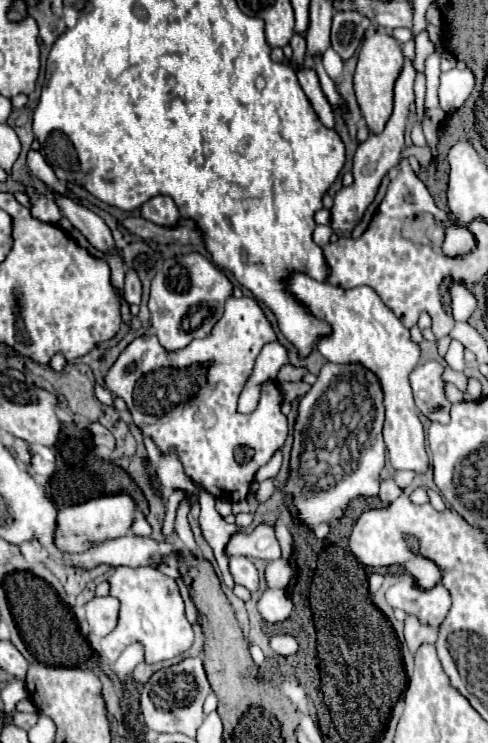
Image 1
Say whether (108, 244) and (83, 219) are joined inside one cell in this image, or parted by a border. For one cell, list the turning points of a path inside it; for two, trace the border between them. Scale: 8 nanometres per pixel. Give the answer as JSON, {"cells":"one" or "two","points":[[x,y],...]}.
{"cells":"one","points":[[109,241]]}

